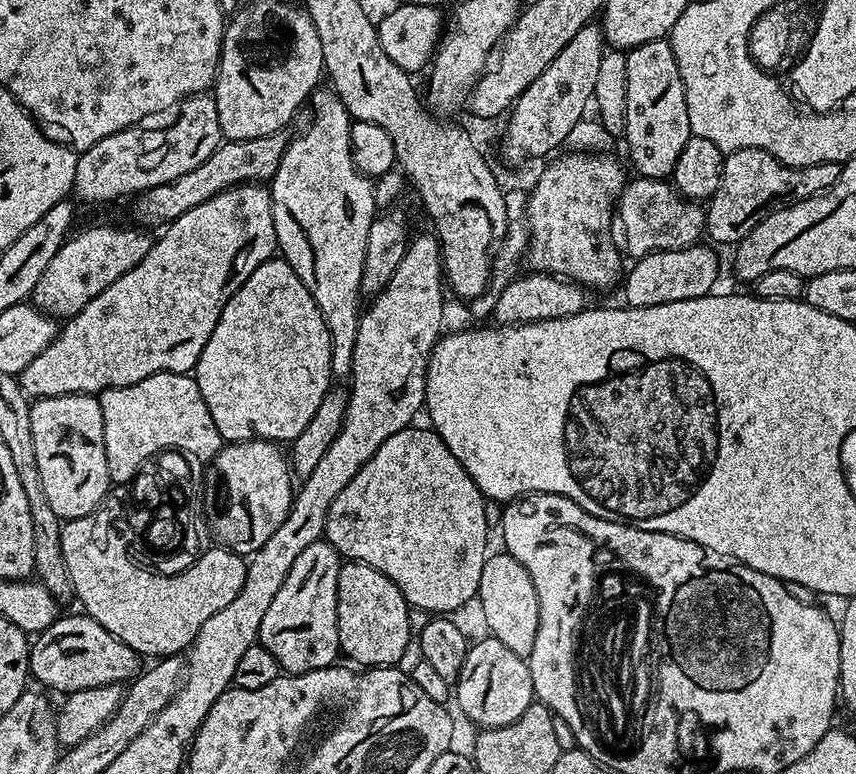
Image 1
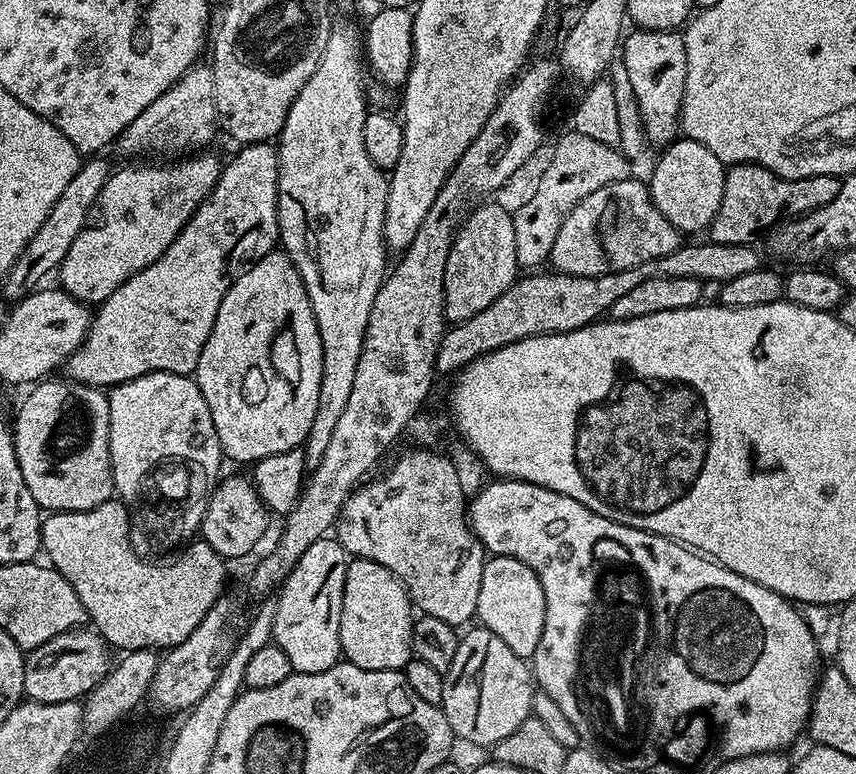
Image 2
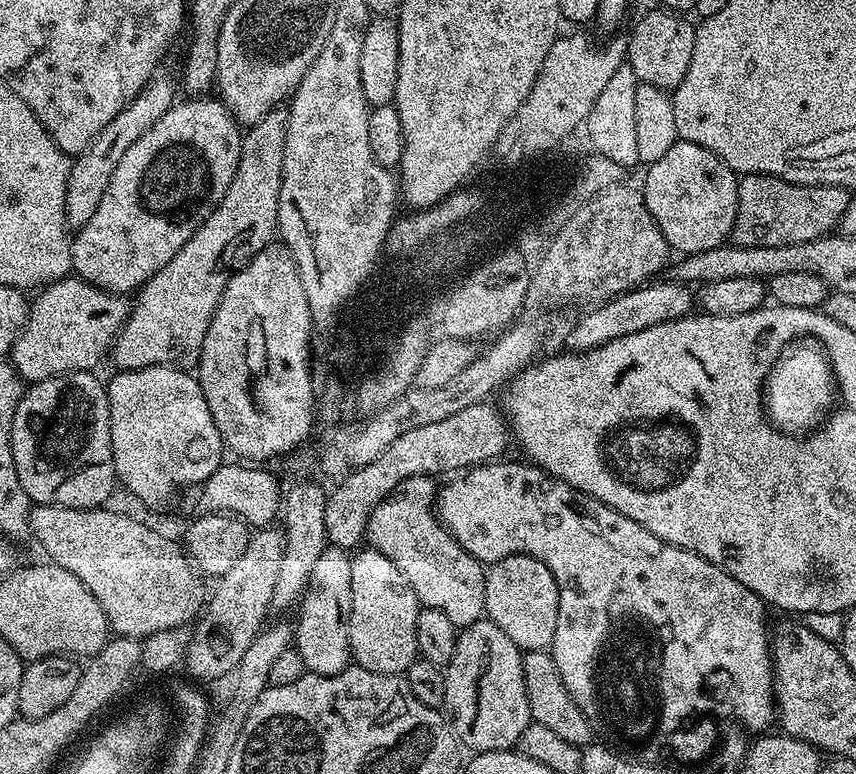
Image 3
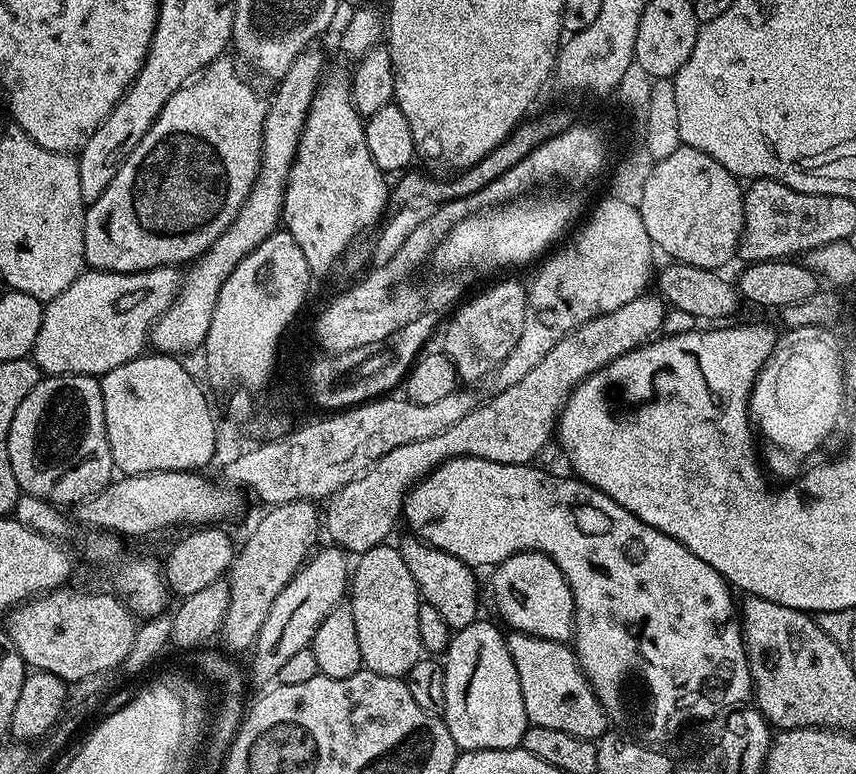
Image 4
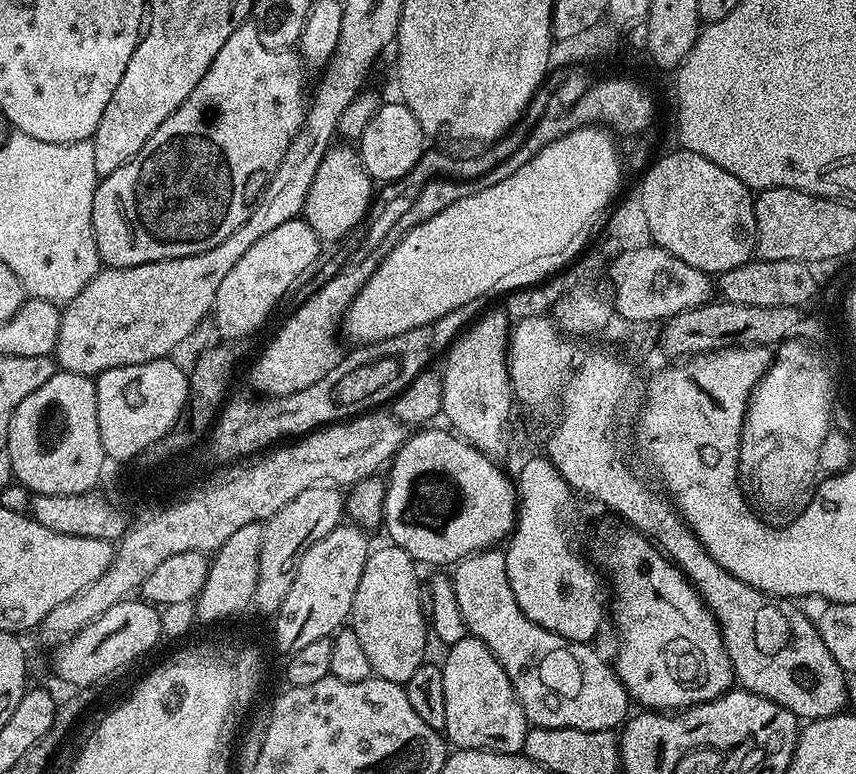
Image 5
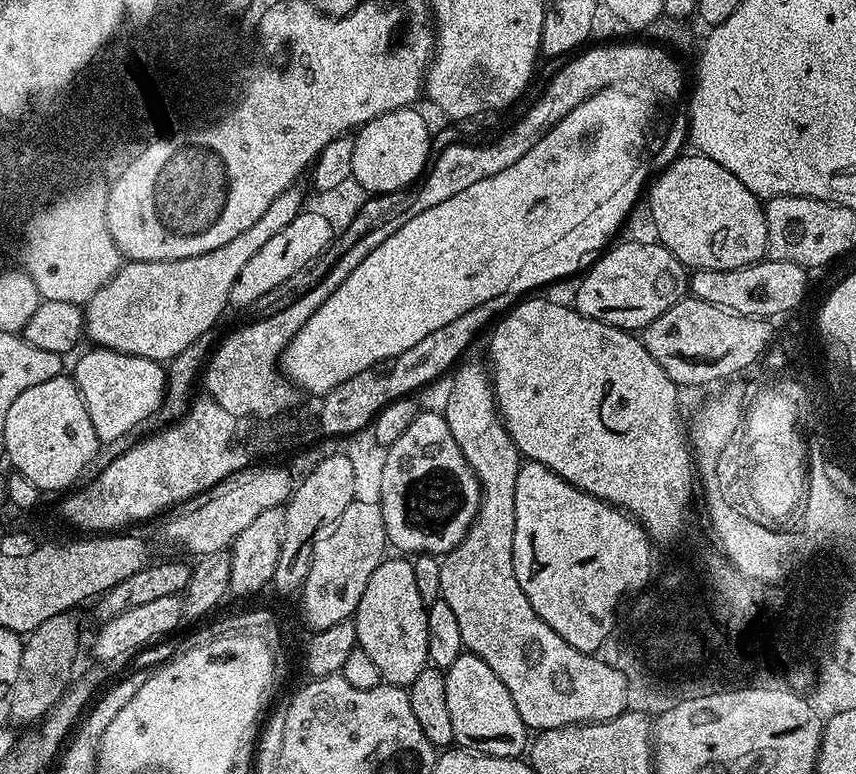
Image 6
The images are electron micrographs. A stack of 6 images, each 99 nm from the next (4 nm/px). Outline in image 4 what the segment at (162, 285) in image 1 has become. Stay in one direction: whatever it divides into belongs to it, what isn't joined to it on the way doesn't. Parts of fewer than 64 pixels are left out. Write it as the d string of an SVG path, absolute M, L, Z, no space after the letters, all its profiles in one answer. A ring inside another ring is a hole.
M319 47L307 48L298 58L294 58L294 66L290 66L290 70L286 70L286 74L275 85L276 93L270 96L262 130L262 154L256 181L248 191L234 222L230 222L225 232L201 256L191 261L187 269L189 272L183 273L180 293L171 306L156 319L156 325L150 333L150 344L151 347L156 347L153 349L157 353L187 354L197 351L203 345L210 330L210 318L214 318L214 306L218 306L218 294L226 278L230 278L230 274L238 266L238 262L246 258L246 254L253 252L270 233L281 227L288 171L292 169L292 160L298 150L310 102L326 72L324 52Z

